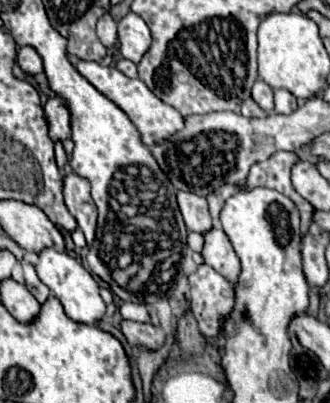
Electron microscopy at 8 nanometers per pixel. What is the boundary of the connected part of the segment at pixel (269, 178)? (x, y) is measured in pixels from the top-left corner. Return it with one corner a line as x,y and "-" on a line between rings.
278,152
278,154
272,154
266,162
260,162
260,164
254,164
250,168
250,178
246,180
246,186
242,186
244,190
250,190
254,186
266,186
266,188
272,188
272,190
278,190
282,194
286,194
300,210
300,216
302,216
302,234
306,234
308,226
310,226
310,220
312,220
312,214
314,214
314,208
310,202
306,202
294,188
292,188
292,182
290,182
290,170
296,162
296,154
292,152

